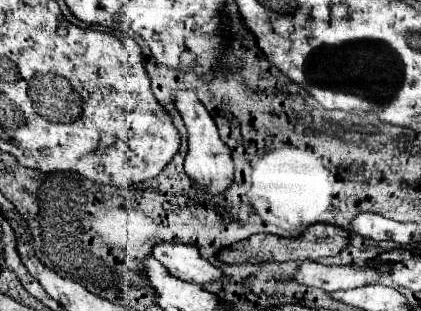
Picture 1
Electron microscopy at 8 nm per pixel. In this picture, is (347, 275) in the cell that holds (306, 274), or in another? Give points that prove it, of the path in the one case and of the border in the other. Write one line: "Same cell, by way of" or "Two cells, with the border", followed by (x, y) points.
Same cell, by way of (327, 275)

